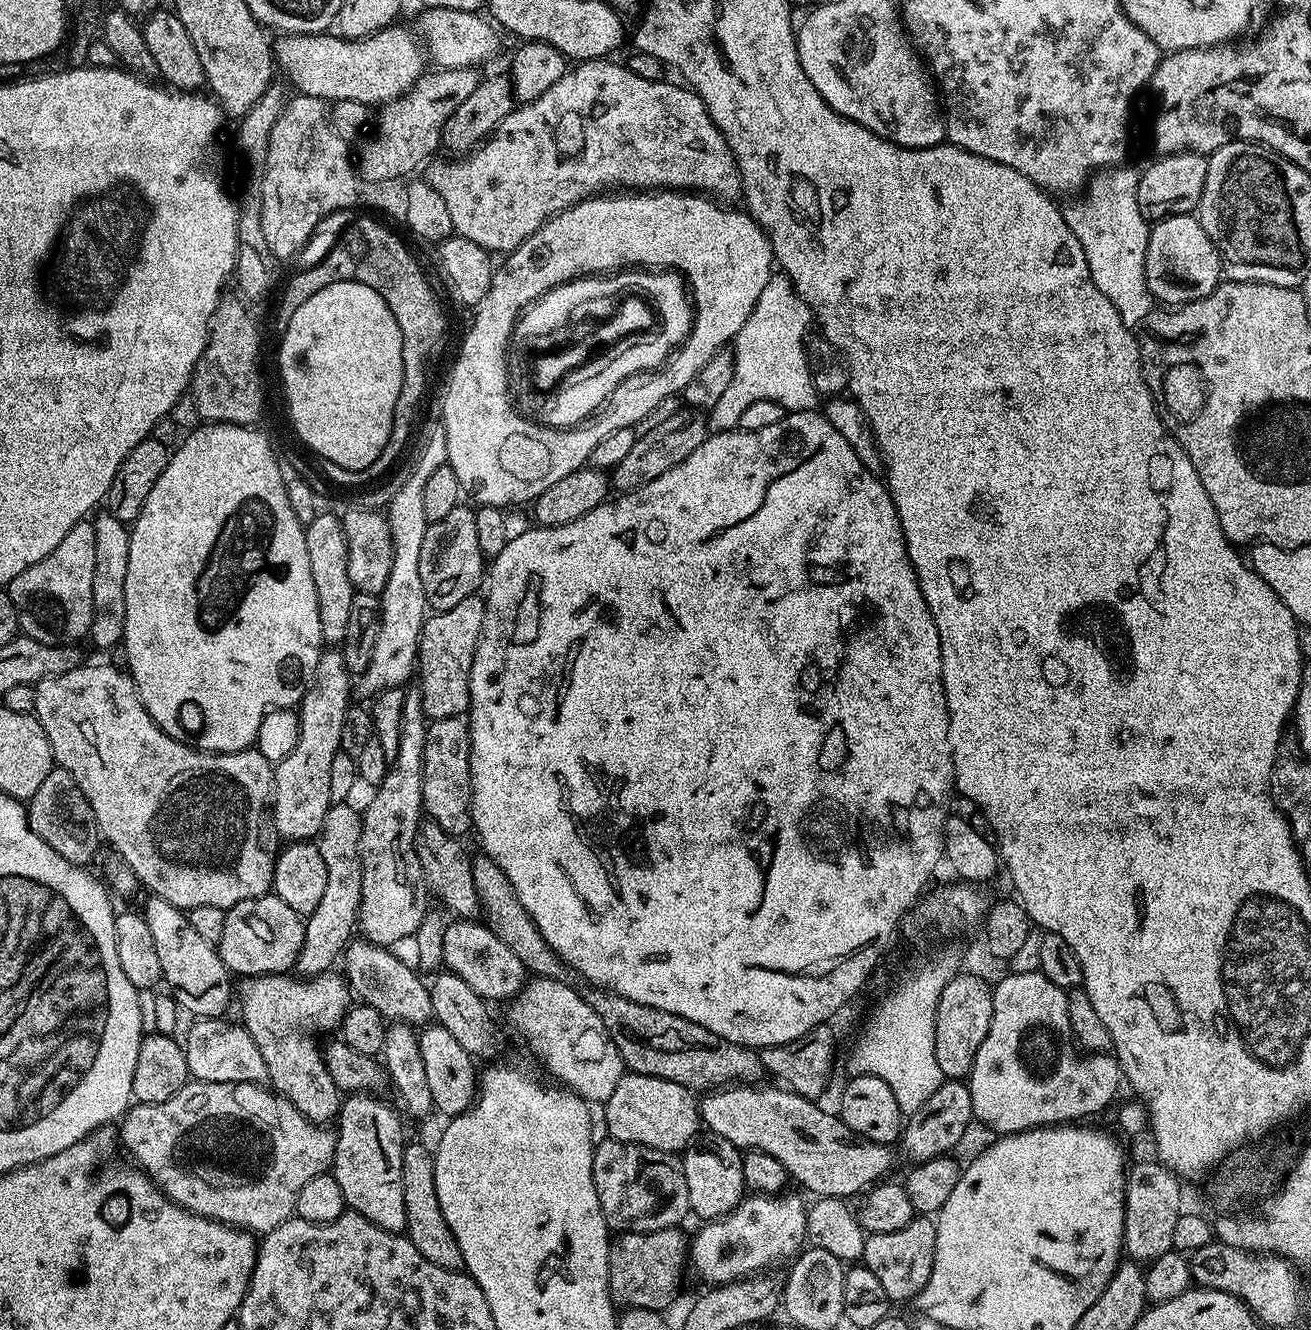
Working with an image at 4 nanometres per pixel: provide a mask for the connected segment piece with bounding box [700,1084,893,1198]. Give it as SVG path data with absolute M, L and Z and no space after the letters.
M739 1084L733 1086L725 1086L715 1089L700 1100L700 1119L703 1127L707 1129L713 1136L721 1136L726 1138L726 1142L730 1142L735 1148L741 1150L751 1150L753 1152L765 1152L771 1154L774 1158L778 1158L778 1162L782 1162L782 1166L788 1171L789 1177L793 1181L796 1180L805 1188L805 1193L813 1192L813 1197L826 1197L837 1196L843 1198L851 1198L850 1196L859 1197L861 1193L872 1187L873 1184L883 1181L884 1176L892 1168L892 1151L893 1149L887 1144L879 1144L873 1140L867 1140L866 1137L860 1136L854 1130L850 1130L850 1126L846 1126L846 1122L840 1119L839 1115L835 1111L827 1112L824 1108L819 1108L821 1105L815 1100L808 1100L805 1096L798 1095L797 1092L789 1092L787 1088L783 1086L772 1086L776 1088L760 1088L764 1086L755 1086L747 1084Z

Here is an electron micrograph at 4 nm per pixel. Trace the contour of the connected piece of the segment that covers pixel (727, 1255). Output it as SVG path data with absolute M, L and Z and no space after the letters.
M748 1194L741 1200L740 1205L732 1212L718 1220L709 1220L690 1240L690 1264L705 1280L705 1285L728 1284L732 1280L742 1280L755 1277L765 1270L772 1270L775 1264L791 1261L801 1251L807 1234L806 1201L803 1195L788 1196L789 1194Z

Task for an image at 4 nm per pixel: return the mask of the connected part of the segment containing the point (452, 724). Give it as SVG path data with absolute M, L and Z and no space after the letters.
M455 716L429 723L426 754L422 762L422 802L427 819L438 822L446 834L464 838L472 827L472 787L470 786L470 734L467 719Z

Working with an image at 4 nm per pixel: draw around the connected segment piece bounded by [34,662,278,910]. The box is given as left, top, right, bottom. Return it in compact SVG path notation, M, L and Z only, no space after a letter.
M112 662L107 664L81 663L80 667L66 674L58 674L35 684L36 721L42 726L46 738L50 742L53 761L64 768L78 782L82 794L90 802L94 810L94 818L100 827L100 835L121 856L123 865L136 875L137 881L149 889L151 895L170 902L175 908L185 910L194 906L218 906L230 909L238 902L246 902L250 898L267 896L273 891L272 879L278 855L278 833L270 815L270 793L274 779L274 764L262 756L256 746L243 748L241 752L202 752L199 748L191 748L181 740L175 740L160 729L150 718L146 706L136 693L136 683L127 671L121 670Z

